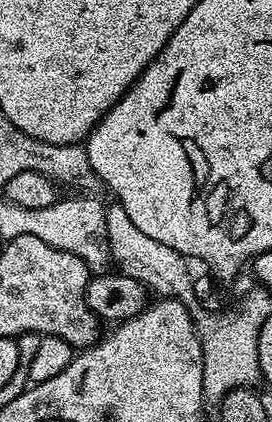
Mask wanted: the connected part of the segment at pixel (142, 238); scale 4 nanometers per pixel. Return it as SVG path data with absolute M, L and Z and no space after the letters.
M113 204L106 209L105 223L107 224L109 256L112 265L120 273L139 280L146 290L154 295L161 298L176 298L187 307L194 305L194 275L189 274L190 263L182 254L175 252L175 248L167 248L167 244L159 244L159 240L154 240L152 236L139 232L139 228L131 224L131 216L127 216L127 212L123 212L121 206Z

